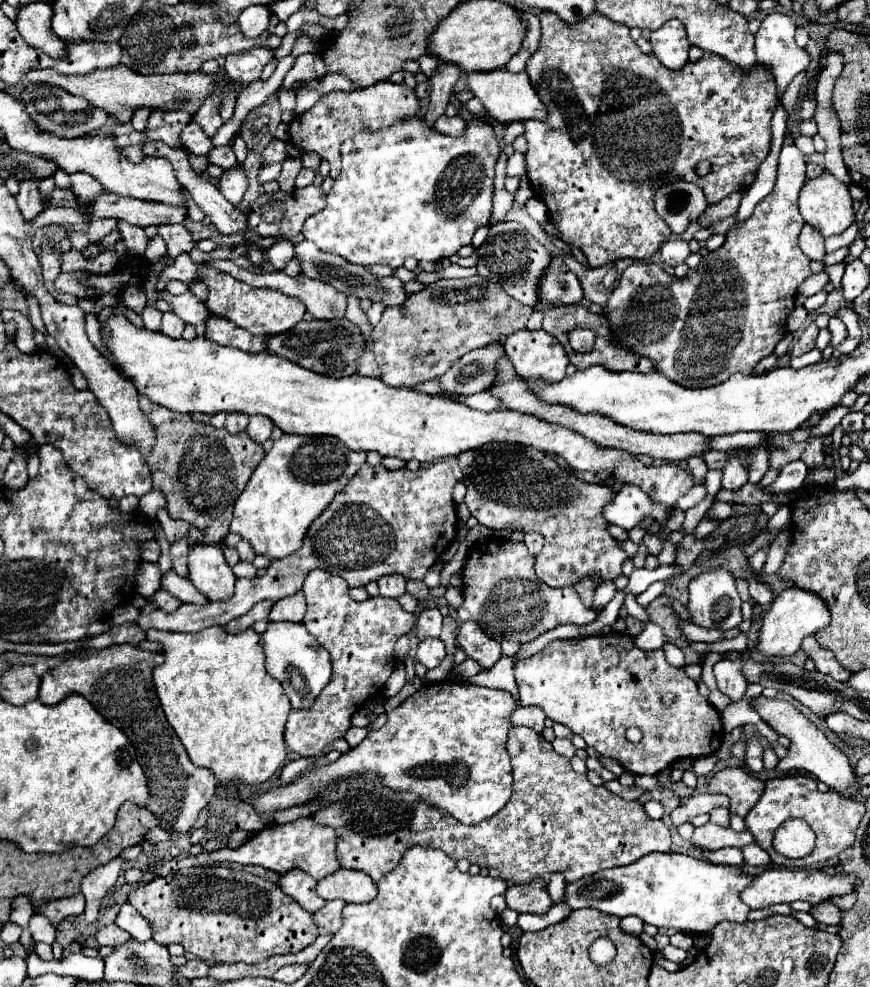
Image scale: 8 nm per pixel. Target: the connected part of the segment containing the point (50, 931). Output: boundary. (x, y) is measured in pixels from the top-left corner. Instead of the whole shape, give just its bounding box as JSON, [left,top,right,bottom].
[29,915,55,945]

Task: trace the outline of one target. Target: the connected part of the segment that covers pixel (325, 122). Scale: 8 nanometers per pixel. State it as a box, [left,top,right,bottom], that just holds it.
[289,81,419,179]

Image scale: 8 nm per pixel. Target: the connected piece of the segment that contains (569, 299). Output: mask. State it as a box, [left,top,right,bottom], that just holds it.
[537,265,583,305]

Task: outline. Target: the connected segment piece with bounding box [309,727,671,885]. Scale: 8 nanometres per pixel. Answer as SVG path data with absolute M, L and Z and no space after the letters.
M513 727L509 731L507 749L513 763L513 795L497 815L473 827L459 823L445 809L427 805L417 795L405 791L391 791L385 785L367 779L339 779L337 783L331 783L329 787L325 787L323 793L317 793L317 797L311 799L317 803L317 809L309 817L321 825L329 825L335 829L335 851L339 865L359 869L367 873L375 883L387 871L395 869L403 853L413 845L437 847L455 861L469 859L469 863L477 863L479 867L499 869L501 877L505 881L513 881L515 885L527 885L537 879L549 883L555 873L561 873L565 877L565 883L569 885L585 875L593 875L595 871L629 865L647 853L671 851L669 829L663 821L647 817L641 801L623 801L605 787L591 785L587 777L575 773L569 765L569 759L557 755L551 743L545 741L539 733L531 731L529 727Z

